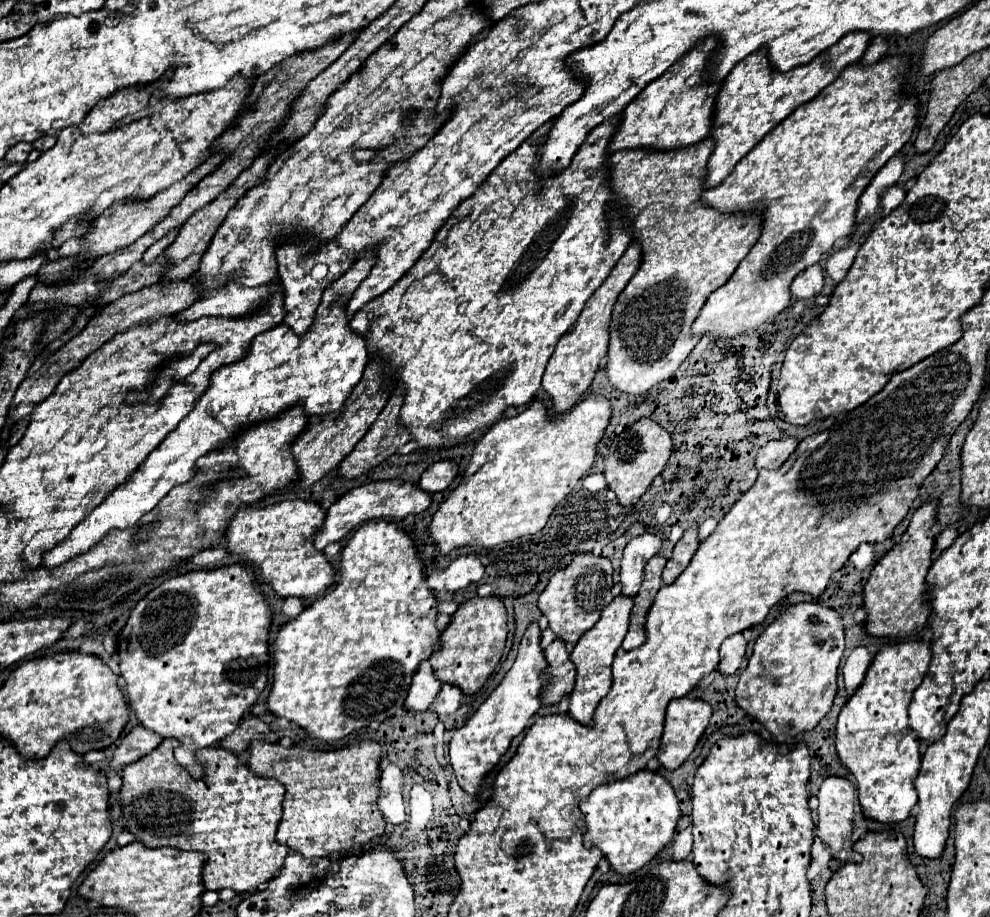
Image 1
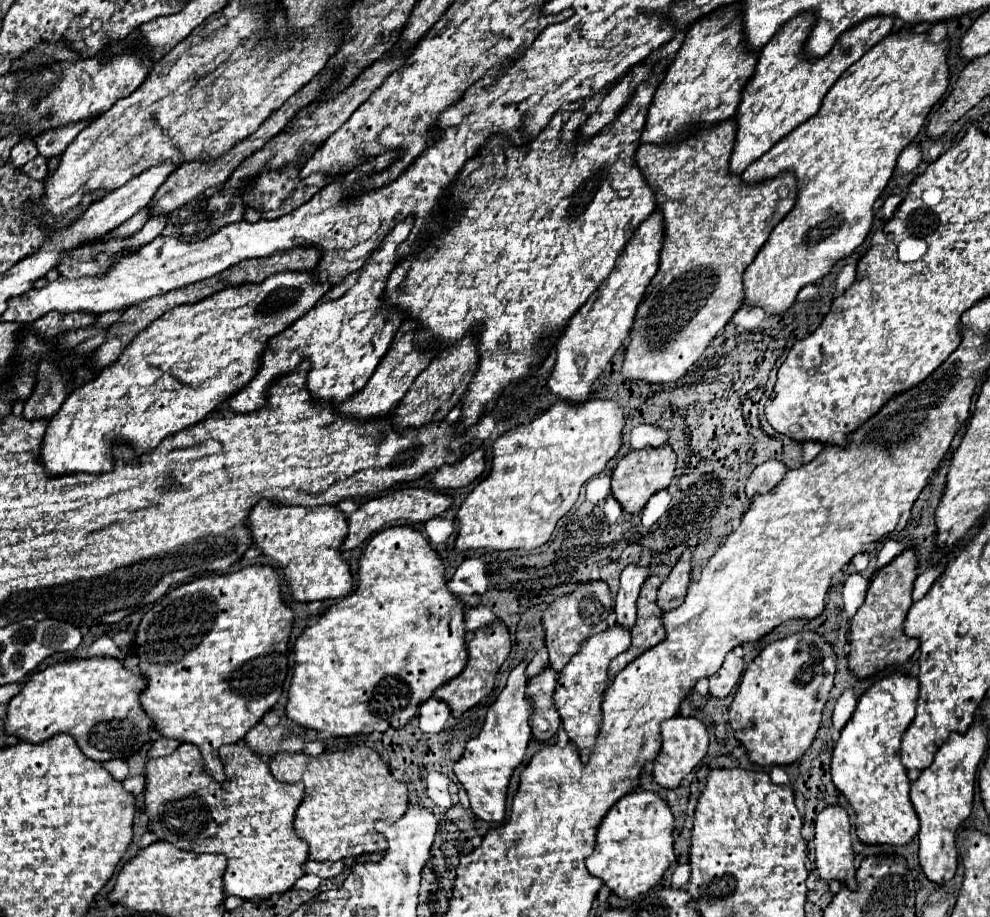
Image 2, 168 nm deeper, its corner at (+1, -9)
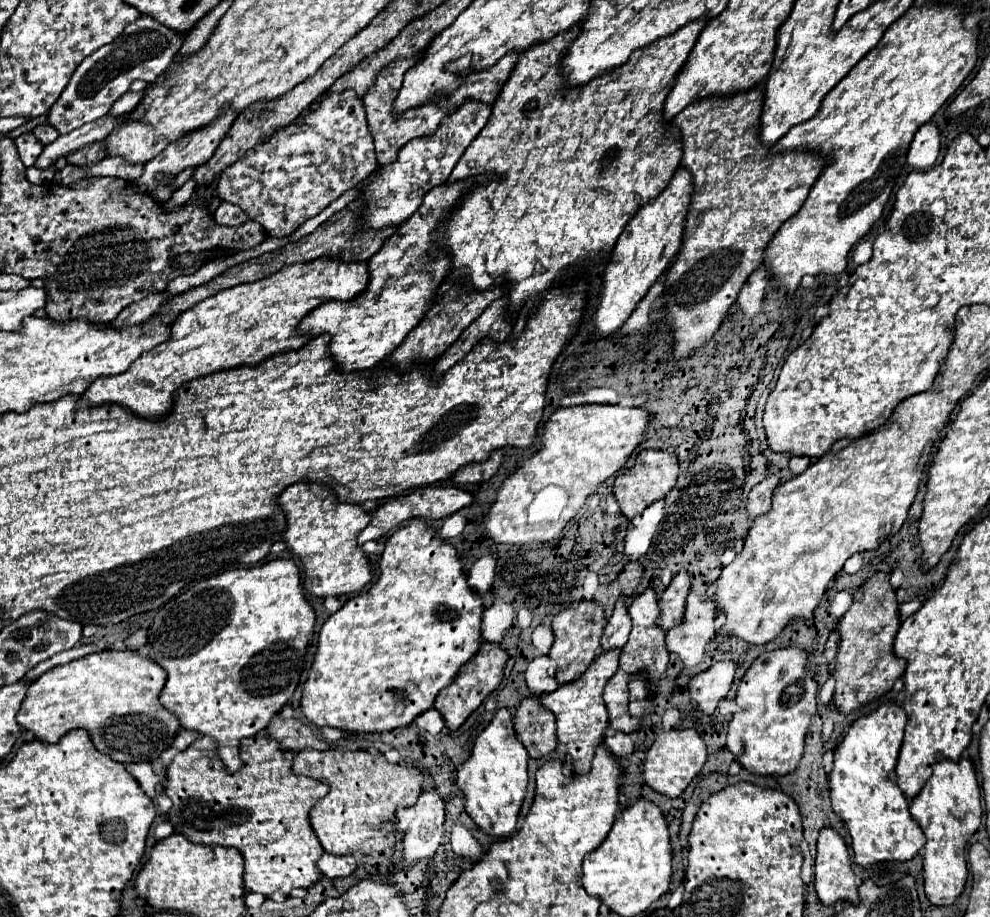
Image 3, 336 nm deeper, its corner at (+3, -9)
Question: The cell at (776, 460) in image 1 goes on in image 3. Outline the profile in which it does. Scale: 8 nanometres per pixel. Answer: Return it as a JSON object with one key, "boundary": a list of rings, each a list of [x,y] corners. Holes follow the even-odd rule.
{"boundary":[[[769,475],[767,479],[763,479],[761,483],[757,483],[749,497],[747,497],[747,515],[749,519],[755,519],[759,515],[769,513],[771,509],[771,497],[773,497],[773,489],[779,485],[779,477],[777,475]]]}

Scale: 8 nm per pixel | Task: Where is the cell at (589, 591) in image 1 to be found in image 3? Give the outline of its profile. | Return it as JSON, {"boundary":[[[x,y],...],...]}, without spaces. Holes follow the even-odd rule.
{"boundary":[[[581,601],[577,607],[569,607],[553,617],[555,643],[551,647],[549,657],[557,663],[555,681],[559,685],[575,681],[577,677],[581,677],[581,673],[585,673],[589,663],[593,663],[593,659],[599,653],[599,641],[601,641],[605,625],[607,625],[607,619],[605,619],[603,607],[595,601]]]}

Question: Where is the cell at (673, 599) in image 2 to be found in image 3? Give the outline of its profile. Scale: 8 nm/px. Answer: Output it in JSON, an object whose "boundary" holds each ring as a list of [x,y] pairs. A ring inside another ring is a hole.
{"boundary":[[[685,571],[677,573],[671,581],[671,585],[665,589],[663,597],[659,599],[659,619],[657,625],[667,633],[669,629],[681,625],[683,621],[683,613],[685,613],[685,599],[689,595],[691,583],[689,583],[689,575]]]}

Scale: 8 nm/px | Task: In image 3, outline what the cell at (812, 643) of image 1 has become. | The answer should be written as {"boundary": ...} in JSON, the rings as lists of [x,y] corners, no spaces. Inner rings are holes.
{"boundary":[[[785,647],[777,651],[767,651],[761,657],[755,659],[755,663],[747,669],[745,677],[739,683],[737,689],[737,705],[739,711],[729,721],[729,733],[727,733],[727,747],[733,753],[735,761],[745,767],[749,773],[755,775],[787,775],[791,773],[803,755],[803,739],[811,725],[811,719],[817,709],[817,681],[807,679],[807,663],[809,655],[797,647]]]}

